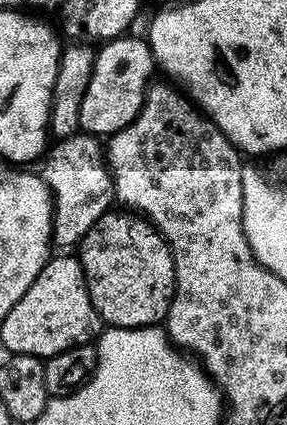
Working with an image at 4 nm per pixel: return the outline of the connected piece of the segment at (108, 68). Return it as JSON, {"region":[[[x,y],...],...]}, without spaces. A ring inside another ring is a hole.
{"region":[[[131,37],[112,38],[96,49],[93,74],[89,76],[89,86],[81,96],[79,128],[84,134],[115,134],[129,125],[143,106],[143,95],[152,85],[151,73],[156,73],[157,63],[146,41],[142,37]]]}

